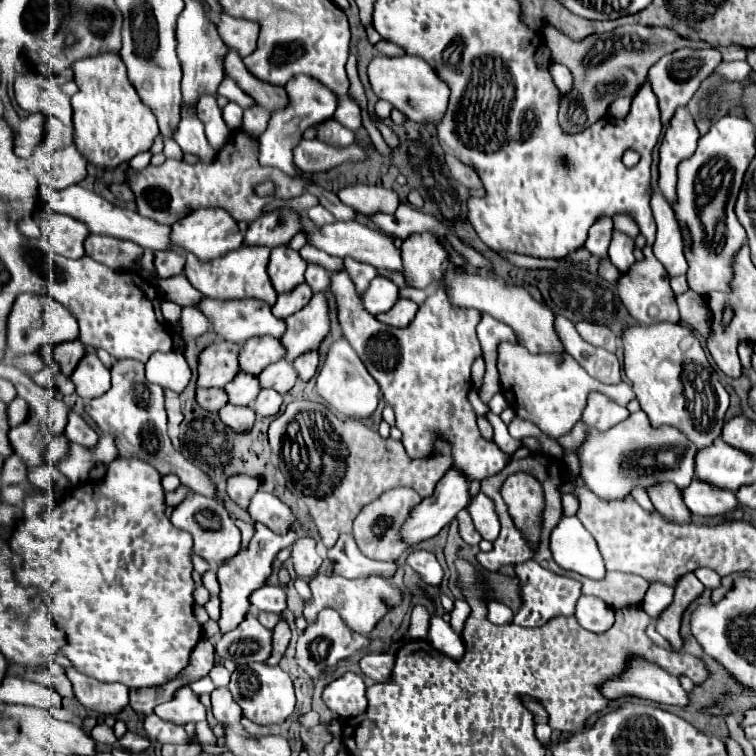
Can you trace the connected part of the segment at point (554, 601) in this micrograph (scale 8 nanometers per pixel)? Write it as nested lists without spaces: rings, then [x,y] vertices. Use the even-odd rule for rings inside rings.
[[[528,559],[524,563],[514,565],[514,573],[520,579],[520,589],[522,589],[522,601],[524,603],[522,603],[520,611],[514,615],[512,623],[522,625],[522,627],[540,627],[540,625],[544,625],[546,621],[554,619],[558,615],[564,615],[564,617],[574,615],[576,601],[582,595],[580,581],[556,575],[556,573],[540,567],[534,559]]]

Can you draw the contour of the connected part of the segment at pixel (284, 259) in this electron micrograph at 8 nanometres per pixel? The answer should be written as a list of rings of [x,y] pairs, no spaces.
[[[288,245],[276,247],[270,253],[270,265],[268,265],[268,275],[272,279],[272,285],[278,293],[288,293],[300,281],[304,281],[308,263],[300,257],[298,251],[288,249]]]

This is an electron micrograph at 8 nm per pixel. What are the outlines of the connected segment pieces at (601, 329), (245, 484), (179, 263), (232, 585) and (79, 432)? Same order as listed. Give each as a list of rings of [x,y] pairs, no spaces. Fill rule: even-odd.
[[[582,321],[576,325],[580,337],[588,343],[592,343],[594,347],[602,347],[606,351],[616,351],[618,347],[618,337],[612,333],[612,329],[604,327],[604,325],[594,325],[594,323],[588,323],[588,321]]]
[[[232,475],[232,477],[228,477],[228,489],[226,491],[228,491],[232,501],[248,507],[252,495],[258,491],[258,479],[250,477],[250,475]]]
[[[156,251],[154,253],[156,275],[162,277],[162,279],[180,275],[182,269],[184,269],[184,261],[186,261],[186,257],[178,251]]]
[[[254,523],[254,537],[250,539],[246,549],[240,549],[240,553],[236,553],[236,557],[228,559],[220,569],[218,569],[218,581],[220,581],[220,601],[222,601],[222,615],[220,615],[220,633],[232,631],[236,629],[236,625],[244,619],[244,615],[248,613],[248,597],[252,595],[252,591],[256,591],[258,587],[262,587],[266,583],[266,579],[272,573],[272,561],[276,557],[276,553],[284,547],[290,547],[296,541],[296,531],[288,529],[286,535],[278,535],[272,533],[272,529],[268,529],[266,525]]]
[[[76,413],[68,415],[68,425],[64,429],[64,435],[68,441],[80,443],[84,447],[94,447],[98,441],[98,435],[94,429],[90,429],[90,425]]]

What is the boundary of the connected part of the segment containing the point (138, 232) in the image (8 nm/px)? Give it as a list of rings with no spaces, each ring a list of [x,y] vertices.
[[[39,185],[38,197],[40,202],[48,204],[48,209],[55,213],[68,213],[80,221],[84,221],[90,229],[90,233],[100,233],[100,235],[110,235],[116,239],[128,239],[134,241],[138,245],[148,245],[148,249],[156,251],[156,245],[162,245],[162,249],[170,249],[172,241],[170,241],[170,225],[160,225],[148,217],[140,217],[138,211],[130,211],[130,209],[120,209],[112,203],[108,203],[106,199],[102,199],[100,195],[96,195],[94,191],[88,191],[80,185],[72,185],[68,188],[58,191],[47,185]]]

